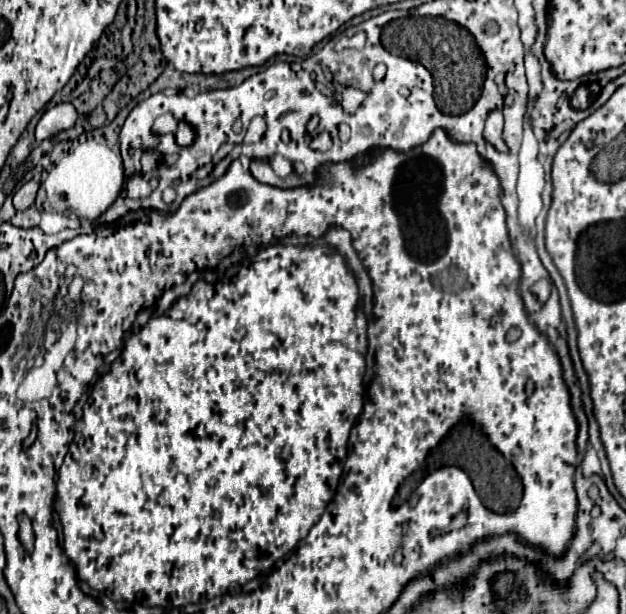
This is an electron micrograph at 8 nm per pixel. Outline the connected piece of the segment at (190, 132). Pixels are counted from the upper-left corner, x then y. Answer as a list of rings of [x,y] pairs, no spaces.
[[[180,121],[176,131],[176,143],[180,147],[190,147],[194,141],[196,141],[196,129],[188,121]]]

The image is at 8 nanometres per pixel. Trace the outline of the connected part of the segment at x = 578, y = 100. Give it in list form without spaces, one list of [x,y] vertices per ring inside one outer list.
[[[586,85],[578,87],[570,99],[570,105],[574,109],[587,109],[590,103],[592,103],[592,95],[590,95],[590,90]]]

